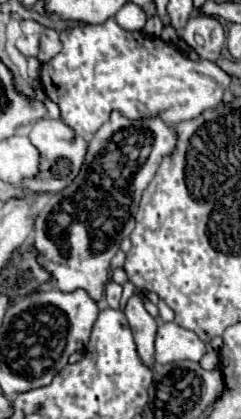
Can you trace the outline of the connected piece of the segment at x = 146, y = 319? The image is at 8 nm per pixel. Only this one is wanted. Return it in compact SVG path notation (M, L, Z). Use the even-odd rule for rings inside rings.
M136 292L128 300L128 304L124 308L124 314L130 322L138 354L144 358L144 362L148 362L148 366L154 366L154 340L156 340L158 322L146 312L142 292Z

